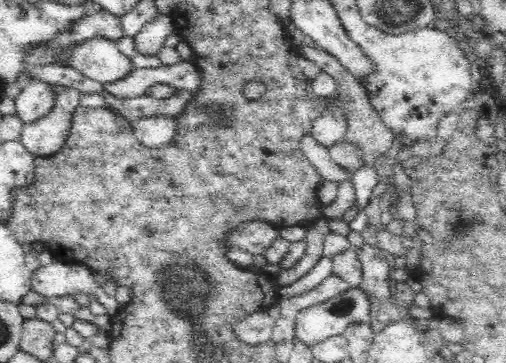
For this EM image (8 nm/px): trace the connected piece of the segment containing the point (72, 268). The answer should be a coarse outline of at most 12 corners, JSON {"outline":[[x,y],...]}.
{"outline":[[79,262],[40,266],[31,289],[48,297],[96,295],[108,317],[121,304]]}

